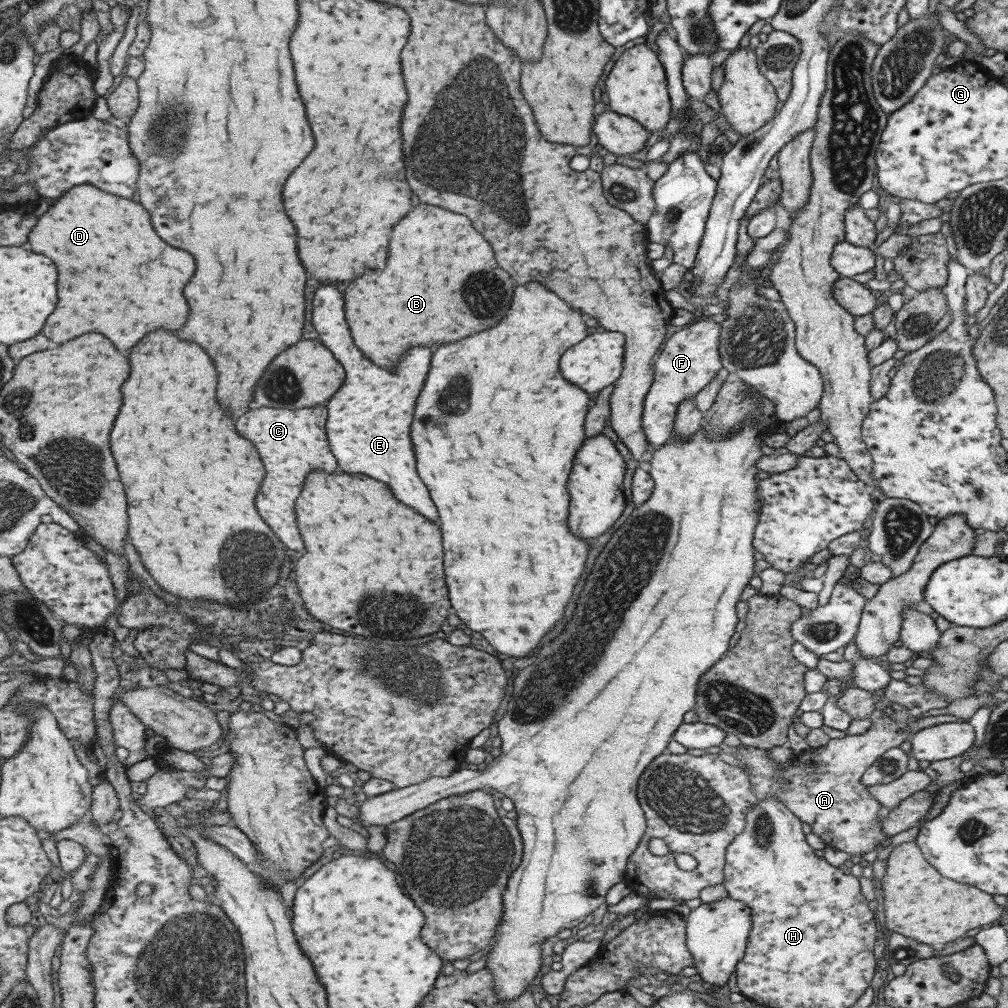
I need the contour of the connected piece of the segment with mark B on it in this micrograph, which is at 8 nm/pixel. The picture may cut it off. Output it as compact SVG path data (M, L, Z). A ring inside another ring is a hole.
M417 204L411 208L407 218L399 220L395 234L391 234L391 254L387 254L387 266L381 270L367 270L367 274L353 280L347 288L347 320L351 322L353 338L359 350L363 350L371 362L379 362L379 366L389 370L397 364L399 354L407 348L455 342L467 334L487 330L487 326L499 322L503 310L507 310L511 294L513 280L497 268L489 244L473 230L465 216L447 212L443 208ZM471 274L473 296L467 296Z

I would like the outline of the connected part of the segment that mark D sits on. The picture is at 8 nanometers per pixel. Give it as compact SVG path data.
M79 185L75 188L68 190L62 197L56 200L57 204L49 207L49 212L39 220L37 228L33 230L29 242L33 246L33 250L37 254L45 254L49 258L53 258L53 262L59 266L59 310L55 310L55 314L47 320L47 326L43 330L43 334L59 344L63 342L69 342L81 334L87 334L87 332L101 332L101 334L107 334L107 338L111 338L115 342L115 346L119 346L119 350L131 350L141 338L145 338L149 332L157 330L157 328L167 328L167 330L179 330L185 326L187 322L187 316L189 316L189 304L187 304L187 298L183 296L183 290L185 286L189 284L189 280L193 278L195 270L197 270L197 264L195 264L195 258L193 254L189 252L183 252L179 248L173 248L169 246L165 240L159 238L159 234L155 232L153 224L151 224L151 214L149 210L145 210L139 202L133 202L129 198L124 196L115 196L115 194L109 194L105 190L101 190L98 186L93 185Z

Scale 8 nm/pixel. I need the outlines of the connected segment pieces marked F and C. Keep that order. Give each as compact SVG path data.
M701 319L683 326L663 342L652 358L653 381L643 397L641 430L650 444L650 450L667 442L673 430L678 404L686 398L694 398L721 368L719 362L719 323Z
M323 404L315 408L305 408L305 410L259 408L259 410L249 410L237 420L239 430L243 430L243 434L247 434L251 442L255 442L255 446L259 446L259 454L267 466L267 478L257 498L259 512L291 550L305 548L303 536L297 526L297 514L295 514L295 502L303 490L305 478L313 470L341 474L337 458L329 448L327 416L328 408Z

